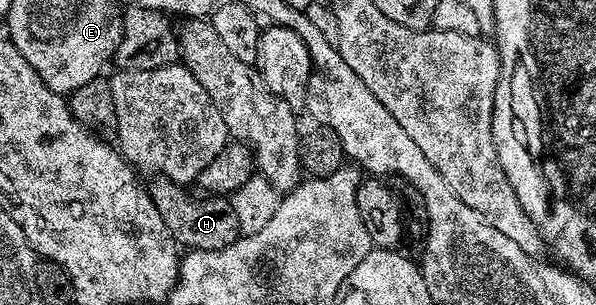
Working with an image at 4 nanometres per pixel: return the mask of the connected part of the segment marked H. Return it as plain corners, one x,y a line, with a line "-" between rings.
154,177
148,183
148,190
156,209
160,209
160,217
164,217
164,225
174,235
174,240
183,248
192,251
219,251
232,245
240,238
236,209
232,209
229,198
201,197
197,199
189,195
187,188
180,183
173,183
165,177

